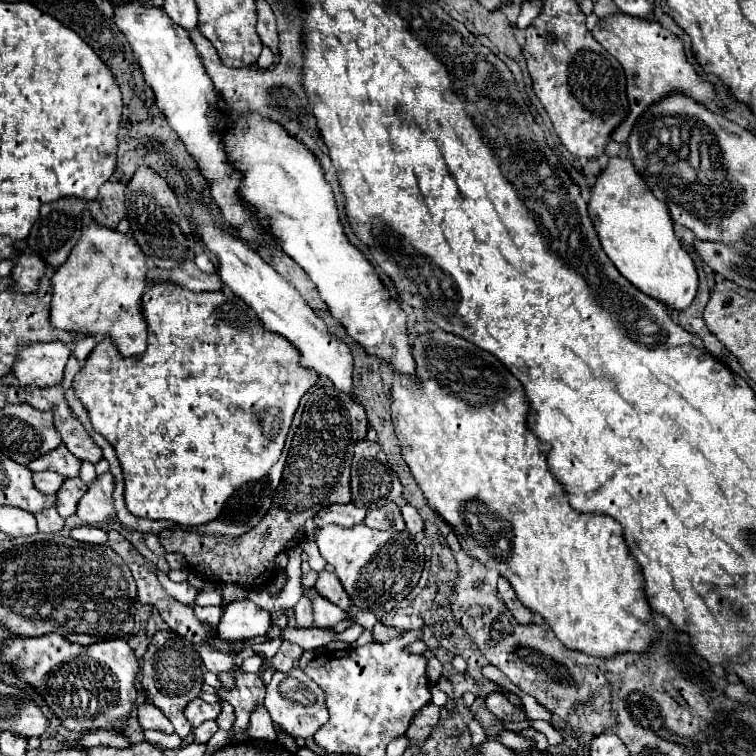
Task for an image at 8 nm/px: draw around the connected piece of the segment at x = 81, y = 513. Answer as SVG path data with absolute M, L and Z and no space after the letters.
M102 473L94 479L94 483L88 487L84 497L78 501L76 515L92 525L92 523L102 523L108 517L114 515L112 507L112 491L114 491L114 479L110 473Z

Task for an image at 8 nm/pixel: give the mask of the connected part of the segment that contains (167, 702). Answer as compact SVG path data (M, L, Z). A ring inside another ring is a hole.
M172 629L166 631L156 631L144 657L142 657L142 685L152 699L152 703L166 713L166 717L172 721L176 733L186 739L192 733L192 727L188 719L184 717L184 707L192 701L198 699L202 693L204 685L204 669L202 669L202 659L196 651L196 647L182 635L178 635Z

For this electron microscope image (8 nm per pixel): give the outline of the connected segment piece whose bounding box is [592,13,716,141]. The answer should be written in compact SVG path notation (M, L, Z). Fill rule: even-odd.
M610 15L600 19L596 29L592 31L594 39L610 53L614 55L620 65L624 67L626 73L626 93L630 99L630 113L626 121L616 127L612 133L614 141L626 141L632 133L634 121L656 101L668 97L670 93L684 93L690 99L706 105L706 103L716 103L716 89L712 83L700 79L696 69L686 57L684 41L670 33L666 27L662 27L658 21L648 21L648 19L636 19L630 15Z

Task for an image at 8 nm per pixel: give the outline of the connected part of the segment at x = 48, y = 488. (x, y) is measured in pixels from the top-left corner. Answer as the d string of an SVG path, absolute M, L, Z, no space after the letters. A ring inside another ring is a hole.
M40 471L40 473L34 473L34 485L40 493L46 493L46 495L54 495L58 489L60 489L60 483L64 481L62 475L54 473L54 471Z

